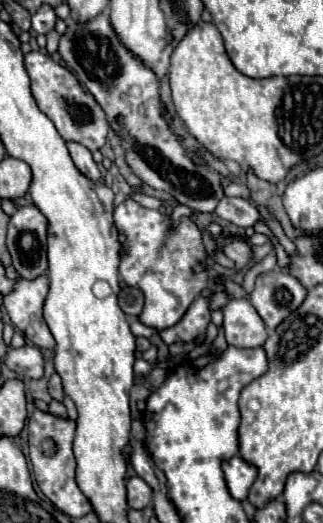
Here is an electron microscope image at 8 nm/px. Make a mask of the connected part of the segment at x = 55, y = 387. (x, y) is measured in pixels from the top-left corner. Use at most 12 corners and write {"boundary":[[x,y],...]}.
{"boundary":[[57,373],[50,379],[50,395],[64,399],[62,380]]}

